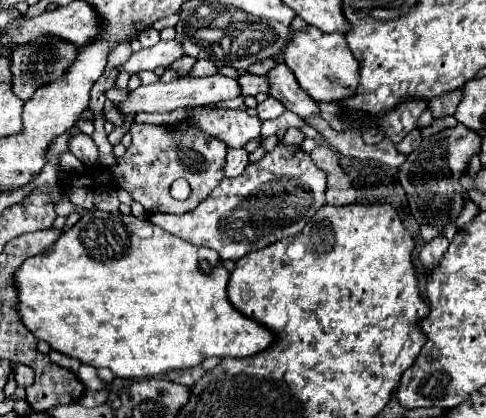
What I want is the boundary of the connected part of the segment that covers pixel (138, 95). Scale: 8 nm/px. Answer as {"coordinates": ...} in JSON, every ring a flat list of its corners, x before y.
{"coordinates":[[220,73,210,75,210,77,178,77,170,83,164,81,156,81,150,85,140,85,138,89,128,93,128,99,118,103,118,109,122,111,122,115,126,113,140,113,140,111,148,111,148,113,170,113,174,109,180,107,198,107,198,105,214,105,220,101,228,101,240,95,240,85,238,79,232,77,224,77]]}

